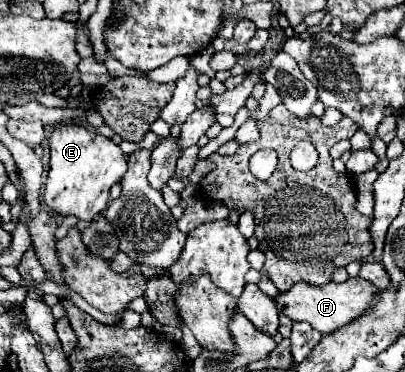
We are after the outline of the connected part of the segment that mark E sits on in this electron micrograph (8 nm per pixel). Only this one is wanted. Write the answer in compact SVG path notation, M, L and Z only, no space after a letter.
M87 125L57 127L49 139L51 169L47 173L43 203L57 215L73 215L91 221L109 203L109 189L119 183L127 171L127 161L117 143L95 133Z

